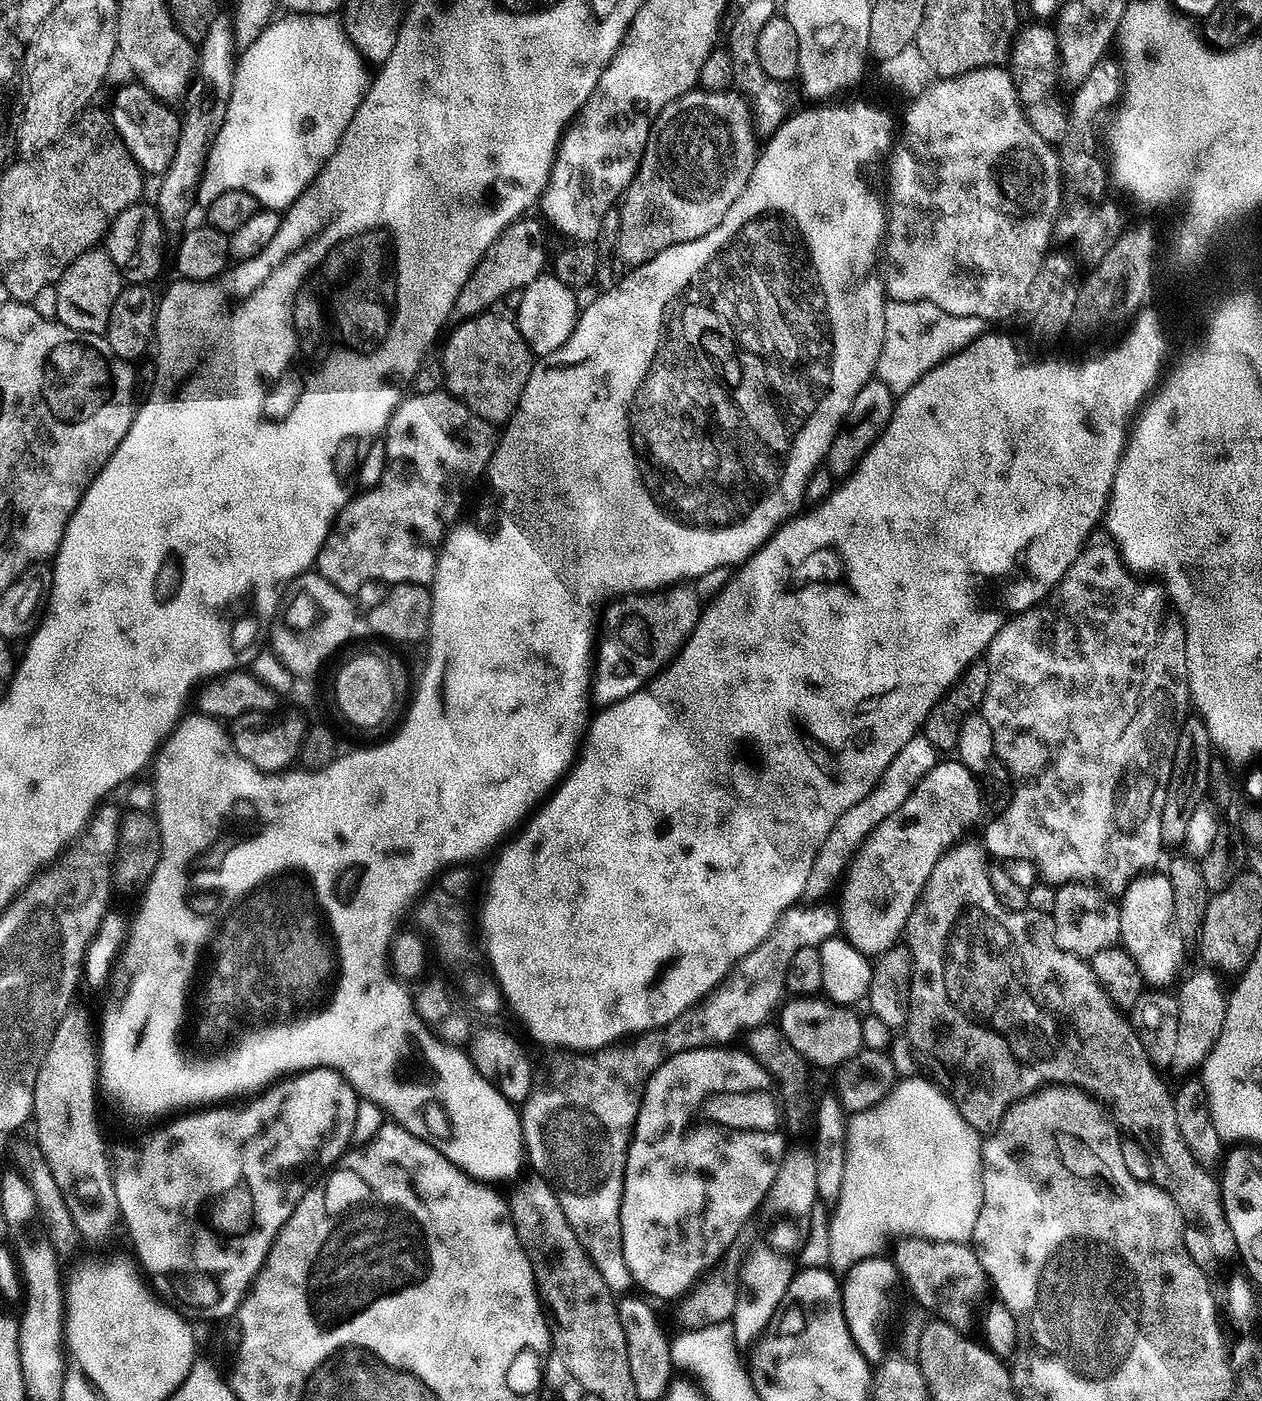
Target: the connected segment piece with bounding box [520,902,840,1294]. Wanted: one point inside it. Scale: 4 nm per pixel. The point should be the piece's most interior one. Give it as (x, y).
(578, 1119)

